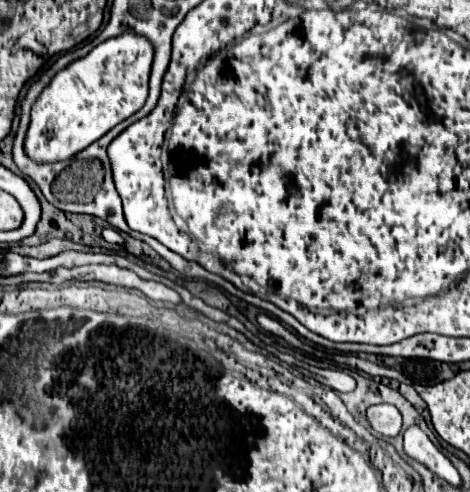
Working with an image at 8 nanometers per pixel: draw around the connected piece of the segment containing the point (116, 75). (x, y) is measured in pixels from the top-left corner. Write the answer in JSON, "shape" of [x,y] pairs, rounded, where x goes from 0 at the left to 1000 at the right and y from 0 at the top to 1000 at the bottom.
{"shape":[[[255,69],[132,138],[68,215],[51,285],[55,317],[81,333],[145,325],[294,228],[315,199],[323,114],[328,98],[311,73]]]}

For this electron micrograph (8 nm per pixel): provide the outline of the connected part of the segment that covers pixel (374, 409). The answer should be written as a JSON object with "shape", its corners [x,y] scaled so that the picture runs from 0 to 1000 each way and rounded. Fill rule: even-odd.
{"shape":[[[834,821],[787,825],[779,846],[791,870],[813,886],[843,886],[855,874],[855,841]]]}

